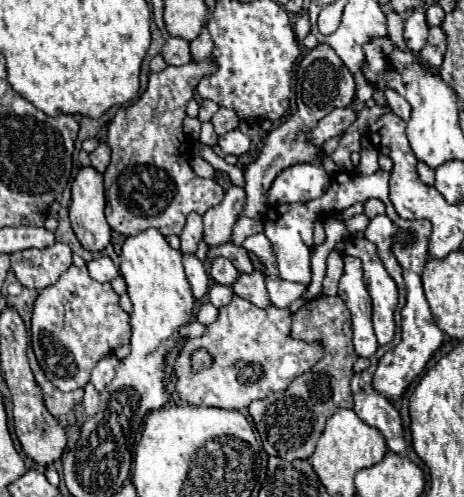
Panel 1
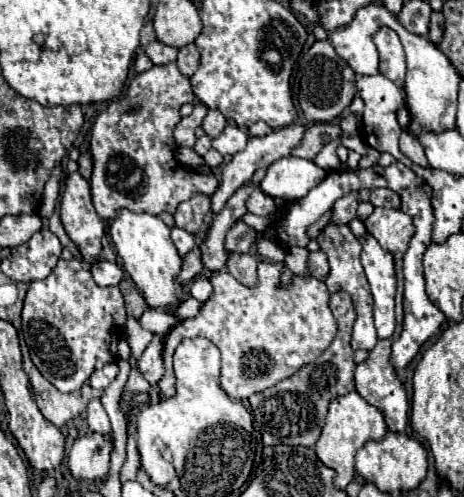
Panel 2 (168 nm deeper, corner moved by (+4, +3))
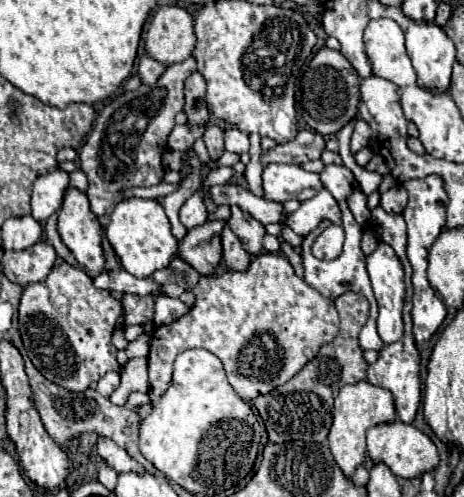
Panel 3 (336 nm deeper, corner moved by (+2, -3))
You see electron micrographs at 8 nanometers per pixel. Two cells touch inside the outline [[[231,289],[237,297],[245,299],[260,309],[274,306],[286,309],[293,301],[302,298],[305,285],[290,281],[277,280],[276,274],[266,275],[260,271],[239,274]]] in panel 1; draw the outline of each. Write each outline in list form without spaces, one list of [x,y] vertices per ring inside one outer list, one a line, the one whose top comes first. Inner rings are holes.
[[[253,271],[250,274],[239,274],[231,289],[237,297],[245,299],[260,309],[272,306],[268,289],[266,288],[266,273]]]
[[[272,274],[272,277],[268,275],[265,278],[266,288],[268,289],[268,294],[272,306],[277,309],[286,309],[293,301],[298,298],[302,298],[305,285],[296,284],[290,281],[277,280],[276,274]]]

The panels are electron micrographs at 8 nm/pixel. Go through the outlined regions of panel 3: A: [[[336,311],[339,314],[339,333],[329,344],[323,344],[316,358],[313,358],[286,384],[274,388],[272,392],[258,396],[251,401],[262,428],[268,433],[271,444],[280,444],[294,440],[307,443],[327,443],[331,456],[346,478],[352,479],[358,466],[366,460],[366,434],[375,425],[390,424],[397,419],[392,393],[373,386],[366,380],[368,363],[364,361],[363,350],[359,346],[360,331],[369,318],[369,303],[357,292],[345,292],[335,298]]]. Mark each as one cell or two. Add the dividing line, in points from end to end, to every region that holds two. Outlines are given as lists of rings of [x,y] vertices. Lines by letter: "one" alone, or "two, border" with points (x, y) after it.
A: two, border (365, 379), (344, 385), (334, 397), (332, 421), (326, 441)

